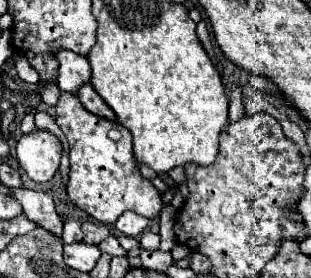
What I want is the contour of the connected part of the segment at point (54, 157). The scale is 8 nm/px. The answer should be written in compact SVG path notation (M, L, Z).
M36 129L28 135L22 135L16 145L16 159L22 171L36 183L44 183L54 177L60 157L62 141L46 129Z

